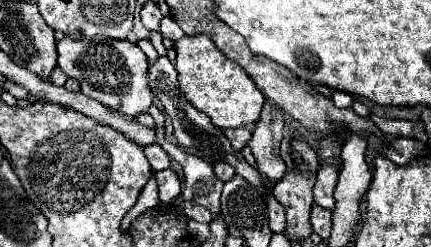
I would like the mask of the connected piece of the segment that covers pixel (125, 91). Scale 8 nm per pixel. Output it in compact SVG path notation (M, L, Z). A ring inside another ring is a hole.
M68 36L62 38L58 44L58 66L64 70L66 76L70 78L78 78L80 82L80 92L86 94L92 100L98 100L100 104L104 104L106 108L110 108L112 112L136 118L138 114L146 114L148 108L152 106L152 92L148 88L148 80L146 80L146 68L148 68L148 58L146 54L132 42L128 40L70 40Z

